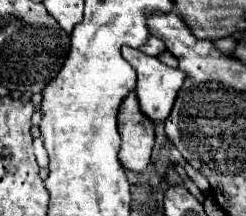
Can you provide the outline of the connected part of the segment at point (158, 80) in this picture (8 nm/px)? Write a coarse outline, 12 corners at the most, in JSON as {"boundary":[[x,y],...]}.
{"boundary":[[121,47],[141,111],[163,121],[185,81],[159,57]]}

